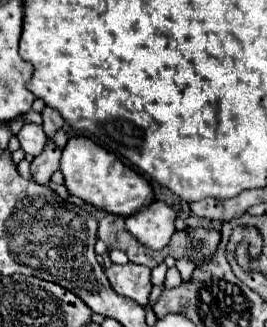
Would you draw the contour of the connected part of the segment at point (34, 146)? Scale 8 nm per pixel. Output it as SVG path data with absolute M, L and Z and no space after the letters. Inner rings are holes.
M23 125L17 137L21 141L21 149L31 157L37 157L47 145L47 135L43 133L41 125Z

